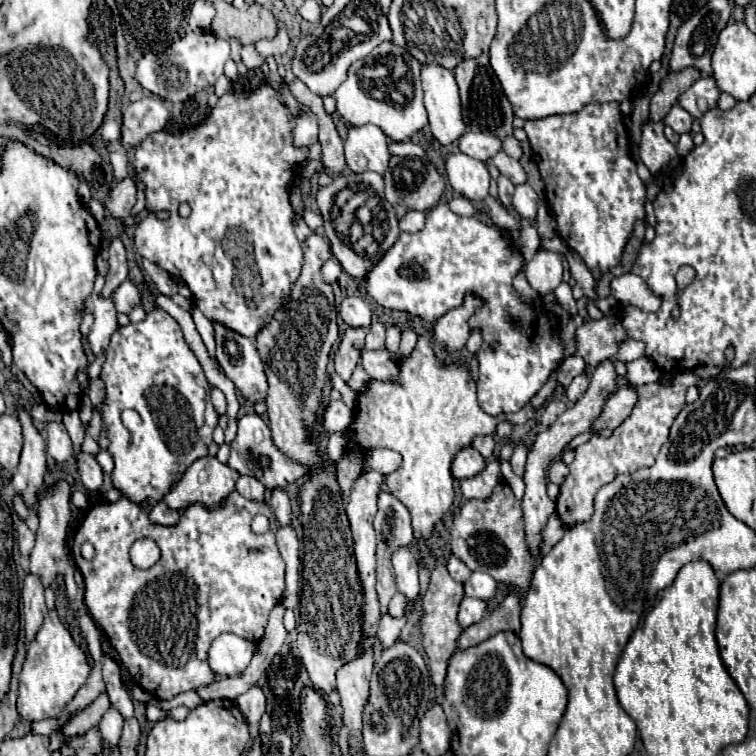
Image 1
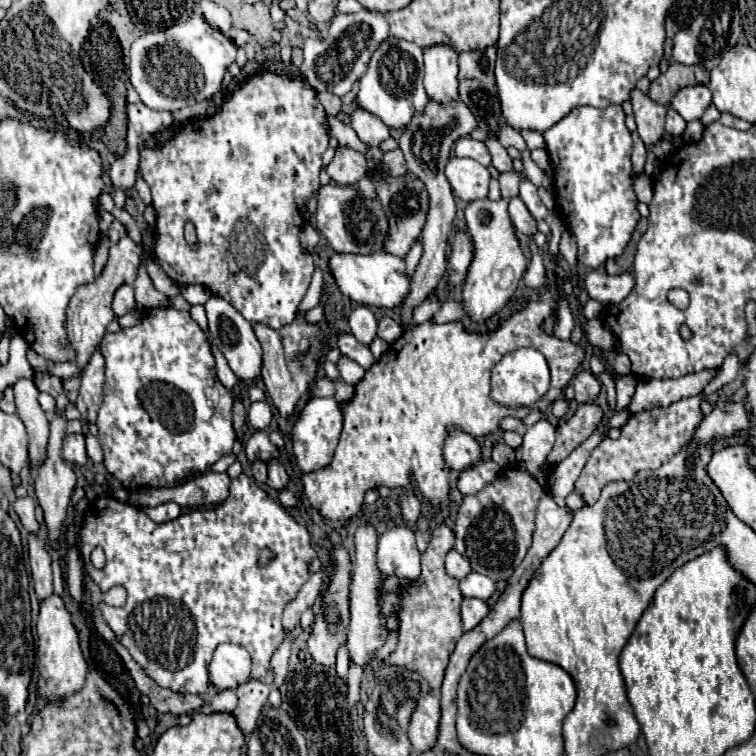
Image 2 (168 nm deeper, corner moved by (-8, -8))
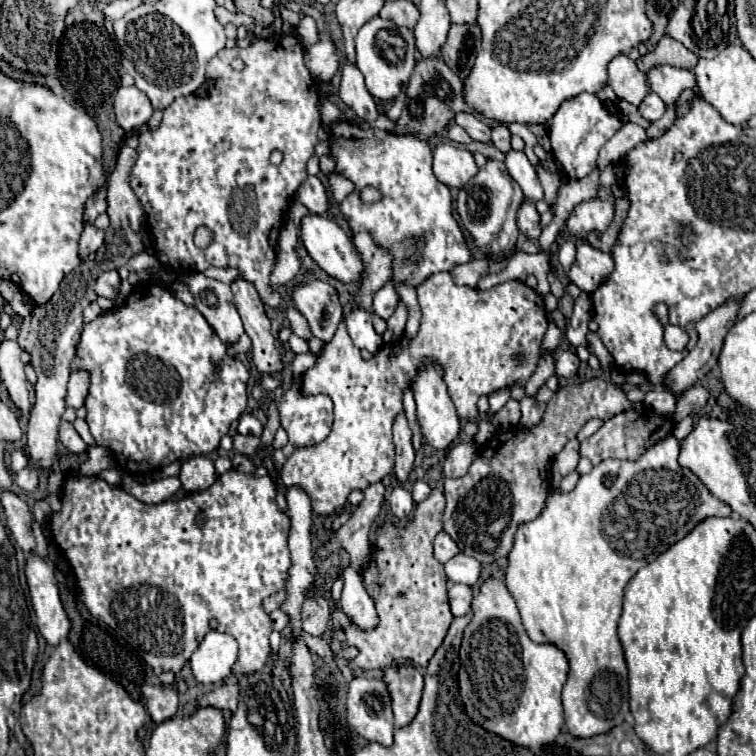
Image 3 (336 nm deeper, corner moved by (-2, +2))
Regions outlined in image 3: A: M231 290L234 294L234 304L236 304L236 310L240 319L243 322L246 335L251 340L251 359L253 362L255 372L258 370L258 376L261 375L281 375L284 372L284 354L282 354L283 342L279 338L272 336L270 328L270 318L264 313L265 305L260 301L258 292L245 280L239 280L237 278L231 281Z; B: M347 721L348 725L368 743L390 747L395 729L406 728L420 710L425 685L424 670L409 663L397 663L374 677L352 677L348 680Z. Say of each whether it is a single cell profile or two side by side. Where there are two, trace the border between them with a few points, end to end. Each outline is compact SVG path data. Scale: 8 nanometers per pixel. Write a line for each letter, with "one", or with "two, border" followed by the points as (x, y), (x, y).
A: one
B: two, border (381, 675), (387, 685), (390, 696), (395, 728)

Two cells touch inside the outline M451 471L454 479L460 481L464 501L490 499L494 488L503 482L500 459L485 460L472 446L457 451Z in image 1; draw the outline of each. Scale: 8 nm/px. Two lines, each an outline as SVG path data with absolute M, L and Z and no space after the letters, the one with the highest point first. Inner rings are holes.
M463 447L457 451L451 465L452 476L455 480L473 478L473 475L484 471L488 460L485 460L474 447Z
M490 458L487 461L484 471L473 475L473 478L467 478L459 482L459 488L462 493L462 500L484 500L492 497L492 491L498 484L503 482L500 459Z

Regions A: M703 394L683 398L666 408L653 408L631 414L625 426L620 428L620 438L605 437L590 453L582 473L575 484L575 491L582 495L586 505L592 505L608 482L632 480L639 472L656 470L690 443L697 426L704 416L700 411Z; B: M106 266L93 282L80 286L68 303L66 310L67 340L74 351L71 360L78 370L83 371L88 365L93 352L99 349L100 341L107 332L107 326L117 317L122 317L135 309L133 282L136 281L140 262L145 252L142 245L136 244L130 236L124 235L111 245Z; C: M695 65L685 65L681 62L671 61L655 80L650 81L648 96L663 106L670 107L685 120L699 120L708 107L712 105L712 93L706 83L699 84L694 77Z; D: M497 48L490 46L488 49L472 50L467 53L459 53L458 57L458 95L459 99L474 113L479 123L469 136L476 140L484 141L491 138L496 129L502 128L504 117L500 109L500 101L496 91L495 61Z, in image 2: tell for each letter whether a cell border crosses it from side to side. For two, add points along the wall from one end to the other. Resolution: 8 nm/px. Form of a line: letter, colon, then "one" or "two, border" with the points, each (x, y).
A: one
B: two, border (132, 285), (130, 283), (123, 283), (114, 292), (111, 299), (111, 309), (116, 317)
C: two, border (698, 84), (682, 87), (671, 98), (669, 106)
D: one

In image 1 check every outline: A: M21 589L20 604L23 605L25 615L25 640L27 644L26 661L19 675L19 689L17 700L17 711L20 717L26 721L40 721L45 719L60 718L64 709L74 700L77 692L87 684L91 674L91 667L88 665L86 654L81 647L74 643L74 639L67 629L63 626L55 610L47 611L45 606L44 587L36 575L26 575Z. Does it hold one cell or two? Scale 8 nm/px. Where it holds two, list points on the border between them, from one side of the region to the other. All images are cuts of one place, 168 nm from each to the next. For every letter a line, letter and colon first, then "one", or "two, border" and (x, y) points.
A: two, border (47, 611), (35, 636), (27, 645)

